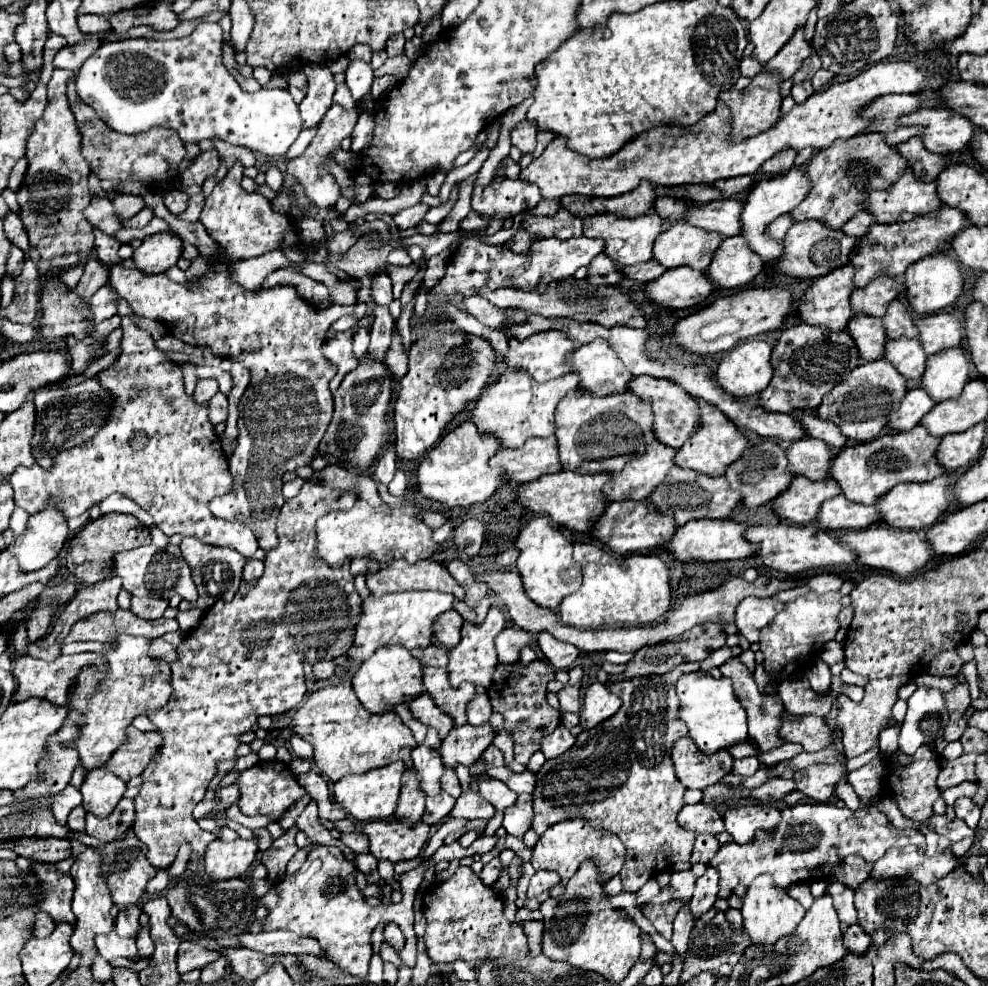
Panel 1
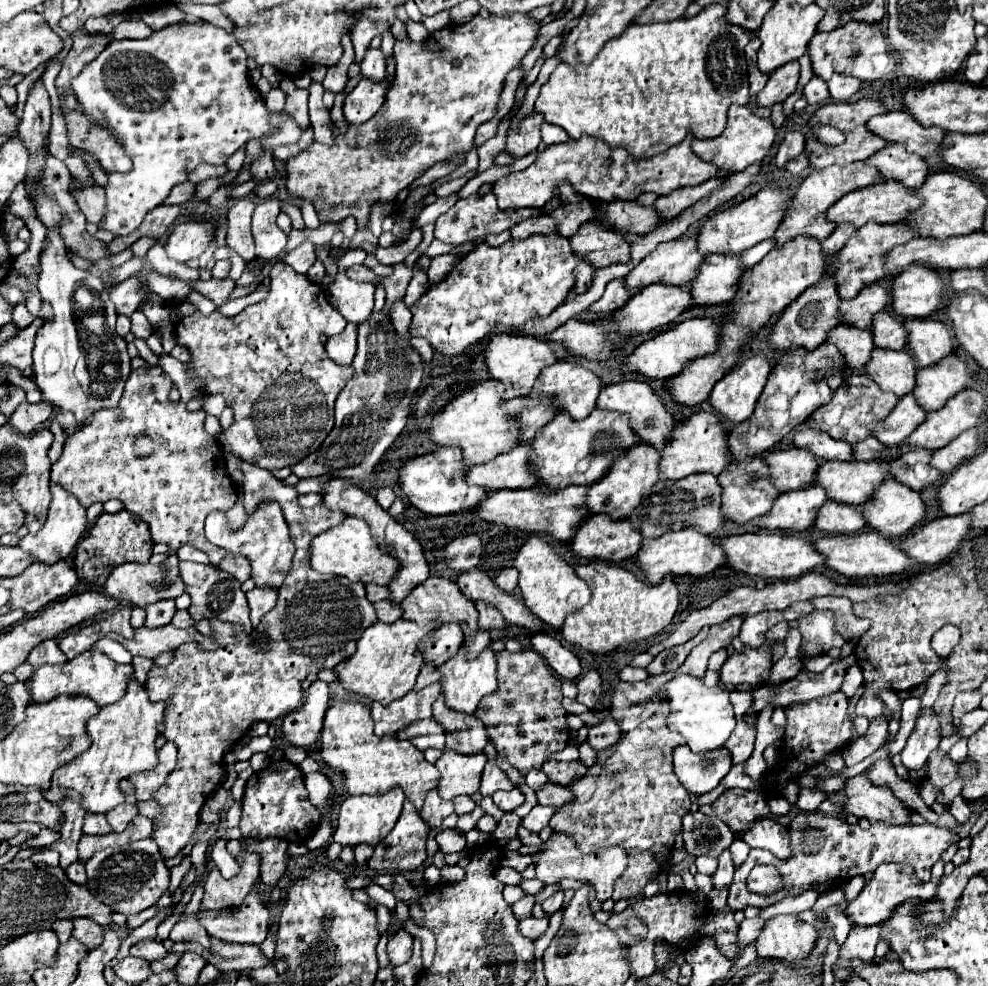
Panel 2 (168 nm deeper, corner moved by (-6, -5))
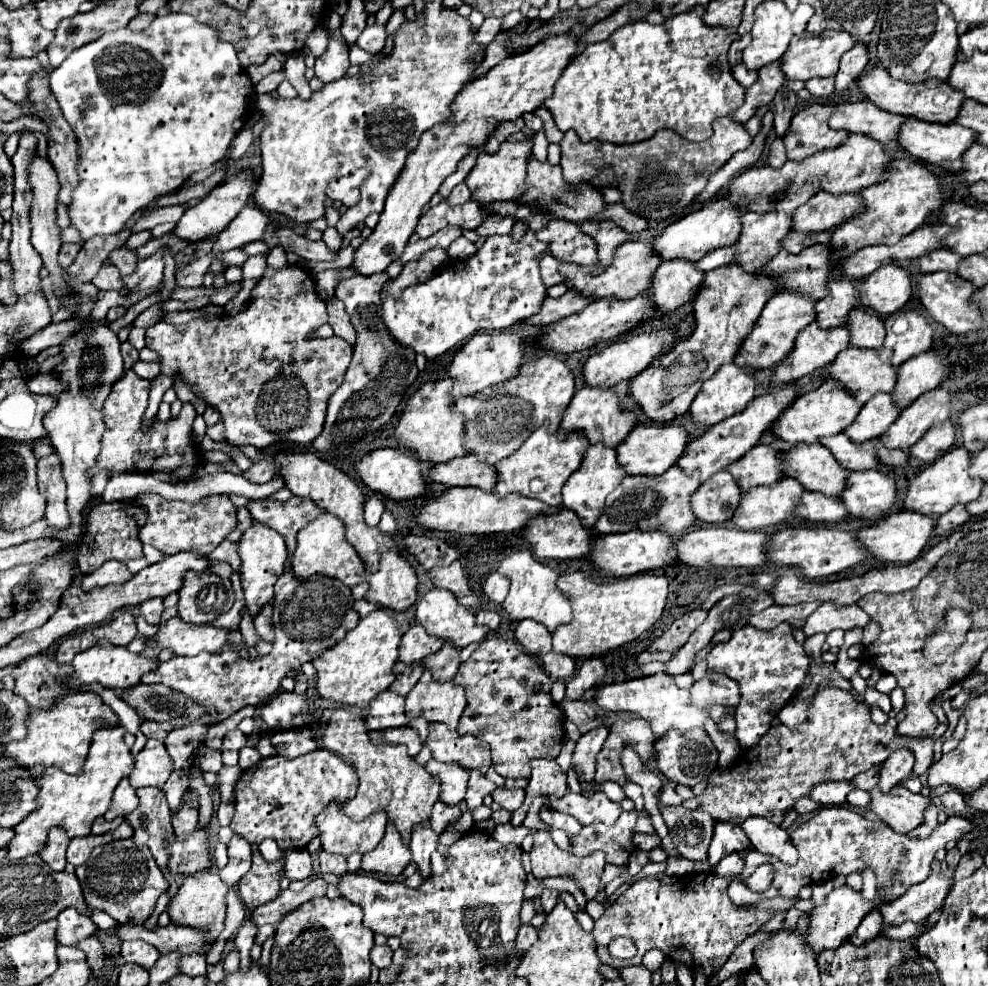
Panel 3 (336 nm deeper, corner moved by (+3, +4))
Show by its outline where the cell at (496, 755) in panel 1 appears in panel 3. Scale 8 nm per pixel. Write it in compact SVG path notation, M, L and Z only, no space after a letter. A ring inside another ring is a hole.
M473 769L471 777L469 777L469 789L467 789L467 795L465 795L467 807L471 809L471 807L483 805L485 795L493 793L495 789L497 789L497 785L493 781L489 781L479 769Z

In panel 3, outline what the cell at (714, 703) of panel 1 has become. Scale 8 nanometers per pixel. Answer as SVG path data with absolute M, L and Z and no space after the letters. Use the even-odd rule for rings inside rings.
M655 673L655 675L647 675L647 677L637 677L637 679L631 679L625 683L607 685L595 693L595 699L597 699L599 707L603 707L605 711L633 711L633 713L641 715L643 719L649 721L651 729L659 737L663 733L667 733L669 729L675 729L679 733L685 733L685 731L691 731L697 727L703 729L705 721L709 719L707 707L693 705L689 689L677 687L673 675L667 675L667 673Z

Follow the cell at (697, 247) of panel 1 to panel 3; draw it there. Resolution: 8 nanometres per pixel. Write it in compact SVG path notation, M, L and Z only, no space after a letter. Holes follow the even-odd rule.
M631 241L631 243L623 243L623 247L619 249L619 255L615 255L615 263L611 263L609 271L603 271L599 275L591 275L591 271L595 269L595 265L591 267L579 267L579 265L571 265L571 263L563 263L563 273L567 275L567 287L587 295L587 297L631 297L637 293L645 293L651 283L653 283L653 275L657 271L657 267L663 263L663 257L657 255L655 251L647 249L645 243L641 241Z

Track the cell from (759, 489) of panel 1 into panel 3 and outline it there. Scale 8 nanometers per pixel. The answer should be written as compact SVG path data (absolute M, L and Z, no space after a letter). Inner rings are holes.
M717 471L705 483L701 483L699 491L695 491L693 511L697 519L721 525L733 517L735 509L739 507L741 493L741 487L729 471Z

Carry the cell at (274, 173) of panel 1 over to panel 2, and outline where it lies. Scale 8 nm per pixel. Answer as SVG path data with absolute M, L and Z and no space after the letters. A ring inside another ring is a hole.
M276 198L260 200L252 214L252 236L256 242L256 258L274 258L286 246L288 236L276 226L280 204Z

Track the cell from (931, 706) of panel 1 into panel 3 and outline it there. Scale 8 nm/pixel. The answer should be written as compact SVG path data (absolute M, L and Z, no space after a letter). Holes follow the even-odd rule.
M897 749L893 755L887 757L887 761L883 761L881 771L879 771L879 787L881 791L889 791L891 787L899 785L905 777L911 775L915 757L909 749Z

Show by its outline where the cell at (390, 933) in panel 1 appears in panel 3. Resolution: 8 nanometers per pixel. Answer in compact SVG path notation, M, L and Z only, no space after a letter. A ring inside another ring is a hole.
M375 945L373 951L371 951L371 961L373 961L373 965L377 965L379 969L389 967L389 965L391 965L391 957L393 957L393 951L391 951L389 945Z

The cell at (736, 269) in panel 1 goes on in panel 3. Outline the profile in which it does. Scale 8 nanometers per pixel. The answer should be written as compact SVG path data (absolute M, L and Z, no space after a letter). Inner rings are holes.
M671 259L659 265L659 271L655 271L655 283L647 293L655 297L657 309L669 313L689 303L703 287L703 281L705 273L697 269L695 261Z

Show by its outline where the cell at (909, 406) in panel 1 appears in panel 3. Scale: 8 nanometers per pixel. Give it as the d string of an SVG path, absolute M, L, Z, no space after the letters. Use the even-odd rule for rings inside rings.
M891 393L875 395L871 401L863 405L863 411L855 419L855 423L845 431L851 441L863 443L875 437L881 437L899 417L901 409L893 403Z

